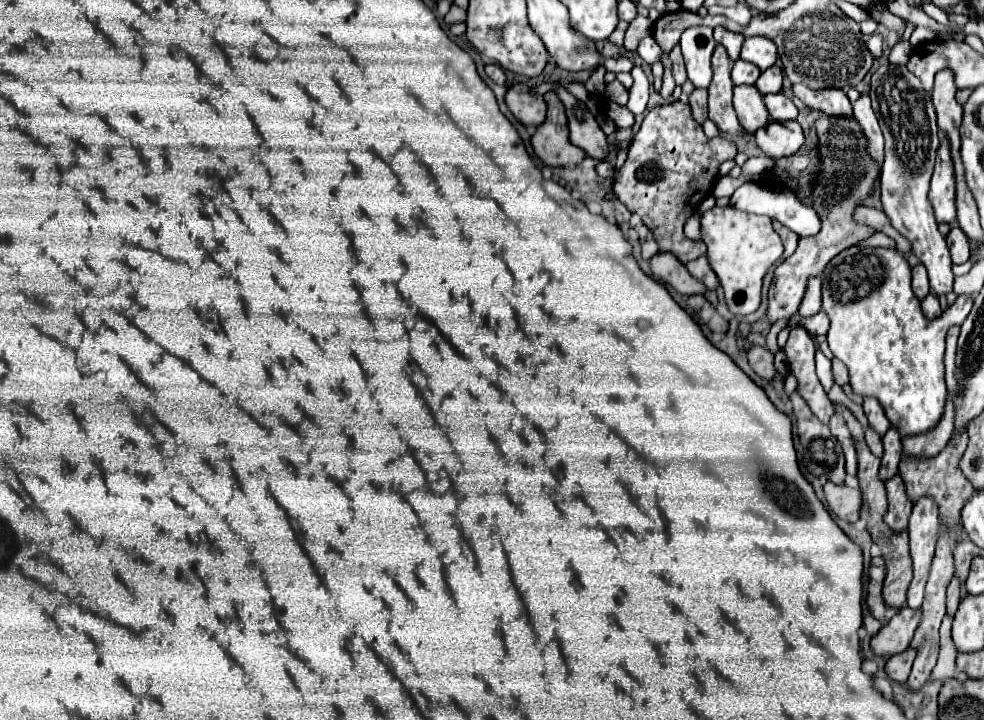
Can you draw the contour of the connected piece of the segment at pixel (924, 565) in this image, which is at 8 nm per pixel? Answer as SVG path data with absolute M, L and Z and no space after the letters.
M930 497L920 499L912 509L910 525L908 525L910 557L912 557L912 569L914 569L914 577L906 593L906 603L910 609L920 609L922 605L924 581L928 579L928 569L934 557L938 529L940 529L940 519L938 519L936 503Z

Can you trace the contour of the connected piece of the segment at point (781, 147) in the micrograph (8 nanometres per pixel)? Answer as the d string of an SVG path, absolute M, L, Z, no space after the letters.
M786 121L786 123L768 123L766 127L758 129L754 133L758 147L764 151L764 155L772 159L782 159L794 155L802 143L804 133L798 121Z

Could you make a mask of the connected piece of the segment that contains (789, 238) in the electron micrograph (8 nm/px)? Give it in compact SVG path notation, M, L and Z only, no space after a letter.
M774 221L774 231L782 237L782 241L786 243L786 255L782 255L780 257L780 263L786 259L786 257L790 257L794 251L796 251L796 245L798 245L798 235L794 233L794 231L790 231L788 227L784 227L782 223L778 223L778 221Z

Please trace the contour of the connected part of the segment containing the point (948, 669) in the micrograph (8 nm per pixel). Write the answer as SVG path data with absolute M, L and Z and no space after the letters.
M946 617L940 625L940 655L938 655L938 665L934 667L934 671L930 675L930 681L954 679L954 673L956 673L954 661L956 661L958 651L950 639L950 627L952 627L952 617Z

